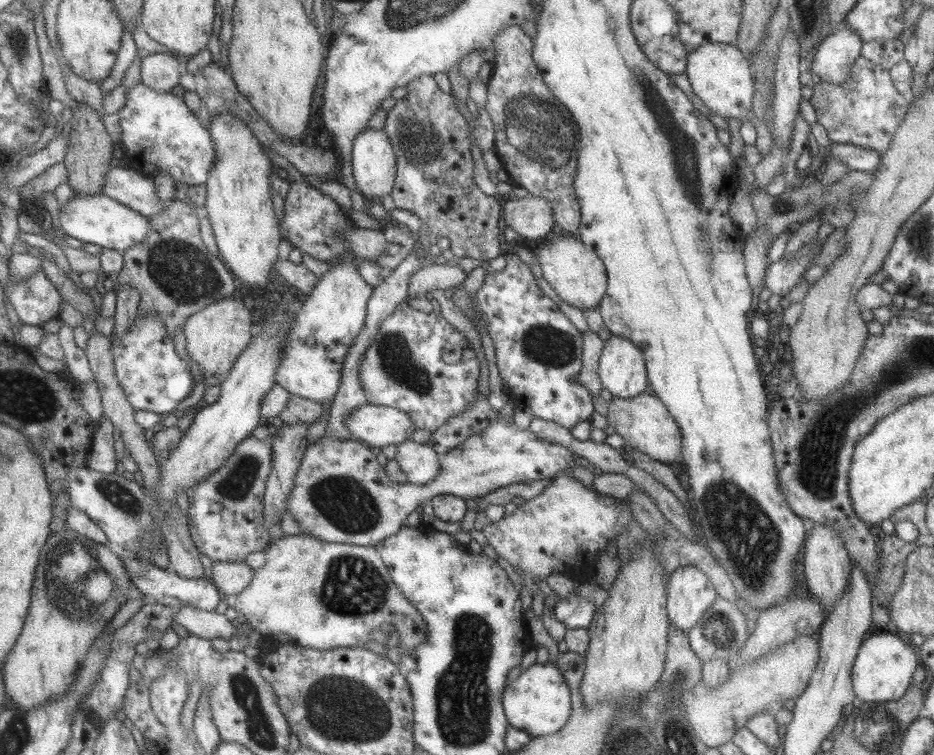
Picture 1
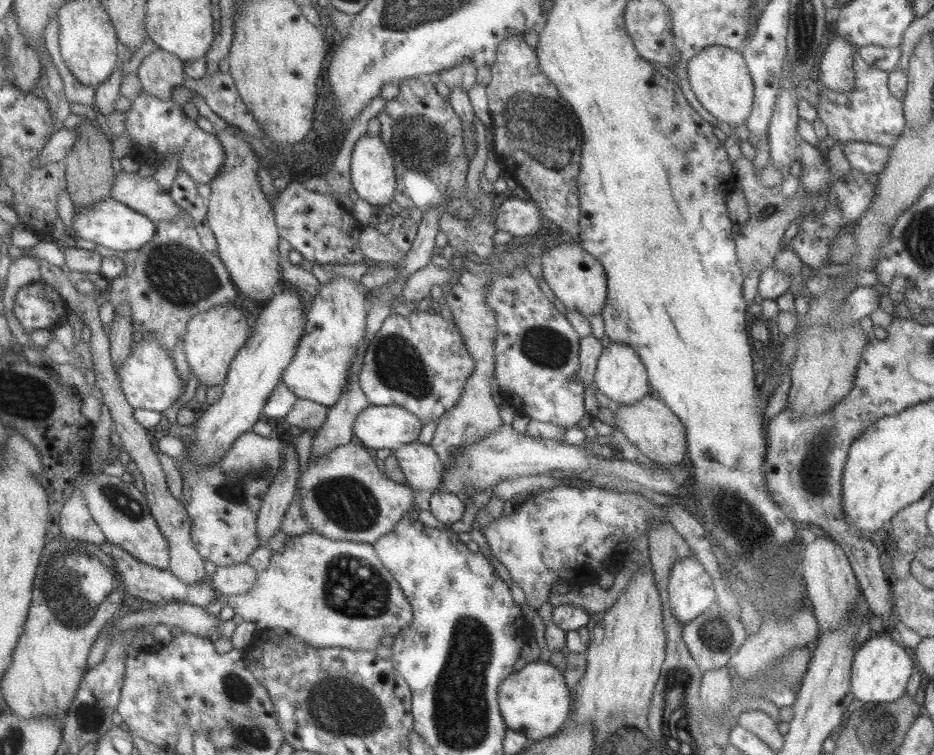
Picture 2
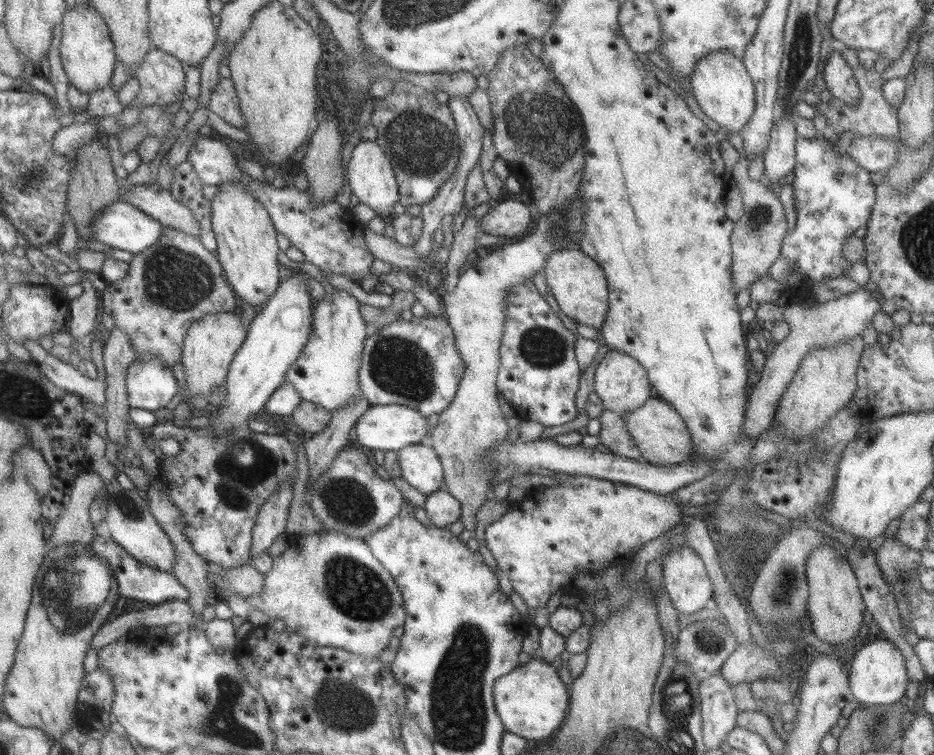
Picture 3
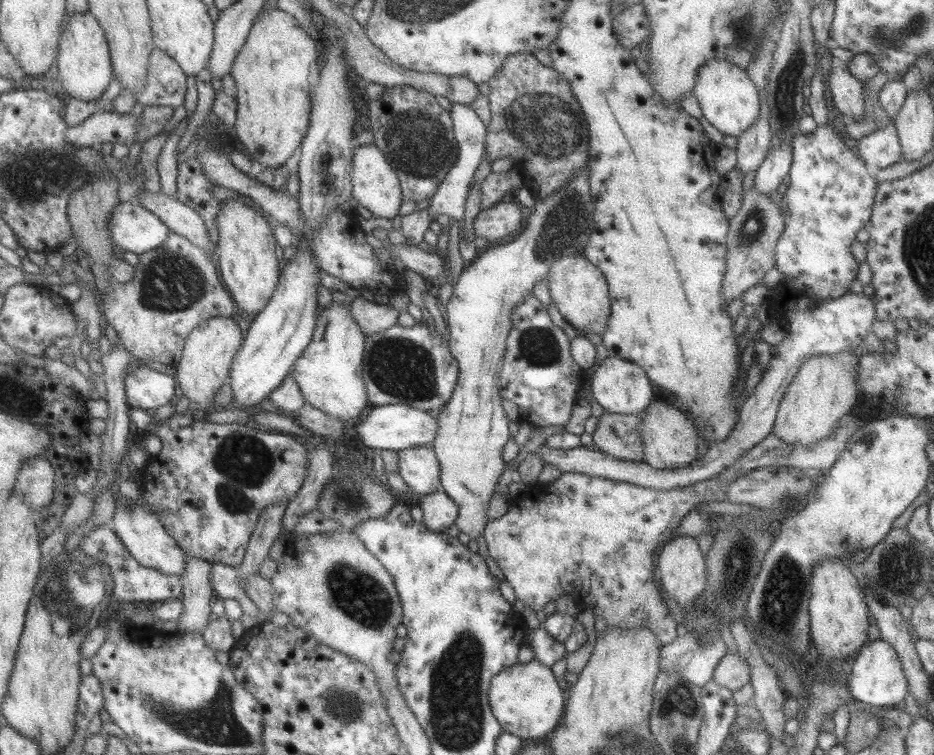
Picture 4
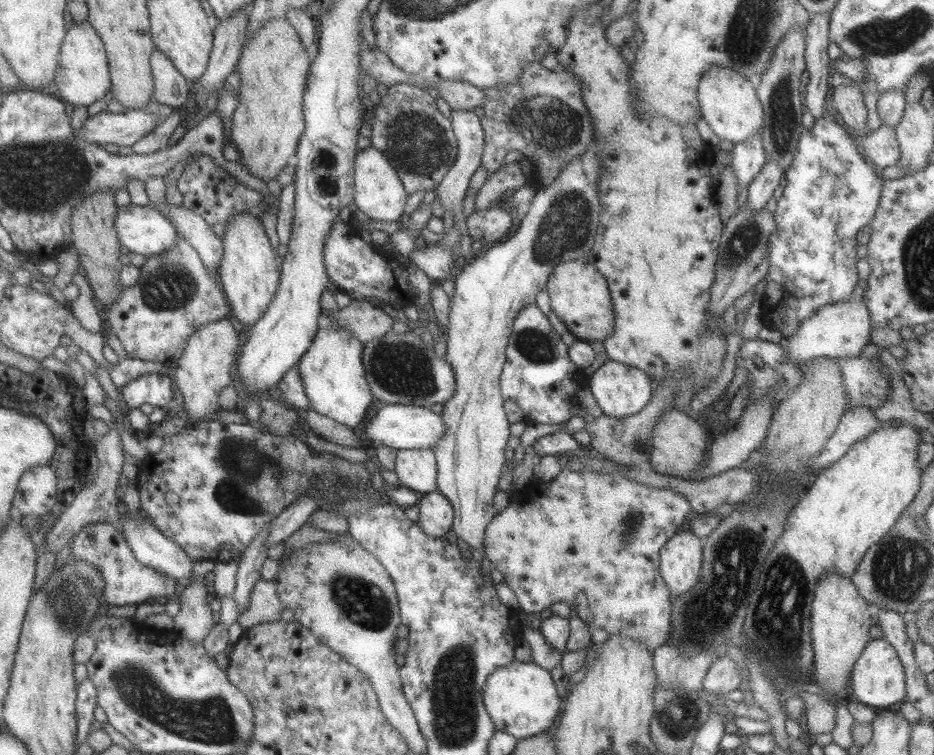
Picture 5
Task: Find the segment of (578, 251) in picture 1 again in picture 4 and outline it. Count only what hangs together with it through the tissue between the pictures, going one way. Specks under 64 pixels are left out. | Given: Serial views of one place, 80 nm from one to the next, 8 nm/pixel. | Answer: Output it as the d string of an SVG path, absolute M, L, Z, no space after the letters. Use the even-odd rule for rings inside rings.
M583 254L556 258L547 271L548 292L557 312L580 333L601 335L609 319L610 300L608 287L597 267L593 266Z

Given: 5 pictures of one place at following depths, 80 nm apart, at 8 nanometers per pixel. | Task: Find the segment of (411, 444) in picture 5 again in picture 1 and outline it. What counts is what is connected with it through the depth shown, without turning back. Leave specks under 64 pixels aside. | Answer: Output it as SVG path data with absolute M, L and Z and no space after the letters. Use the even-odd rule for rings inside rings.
M371 404L355 408L345 417L345 422L351 438L371 448L382 448L389 444L395 447L411 438L417 429L405 412Z

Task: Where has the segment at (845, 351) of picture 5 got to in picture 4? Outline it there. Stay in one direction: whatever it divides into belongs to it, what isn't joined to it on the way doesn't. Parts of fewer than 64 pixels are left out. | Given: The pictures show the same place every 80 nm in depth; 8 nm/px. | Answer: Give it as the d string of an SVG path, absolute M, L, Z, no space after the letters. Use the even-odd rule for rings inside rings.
M845 294L837 299L826 299L817 308L803 312L791 311L787 315L784 338L775 346L775 355L769 361L768 369L763 372L760 381L755 385L755 390L744 400L737 413L737 422L731 432L720 441L713 441L705 446L699 457L688 463L683 468L655 469L647 463L619 460L604 452L597 451L594 447L576 446L569 450L559 448L546 448L542 445L536 454L540 456L543 464L551 464L561 472L574 472L611 480L630 482L637 486L657 490L669 490L675 487L686 487L703 480L715 478L727 466L733 464L743 453L753 445L765 438L774 424L777 408L782 394L786 392L788 384L797 374L799 367L810 357L815 355L835 355L839 352L857 352L862 346L862 341L867 336L870 326L875 318L875 307L871 298L863 294Z

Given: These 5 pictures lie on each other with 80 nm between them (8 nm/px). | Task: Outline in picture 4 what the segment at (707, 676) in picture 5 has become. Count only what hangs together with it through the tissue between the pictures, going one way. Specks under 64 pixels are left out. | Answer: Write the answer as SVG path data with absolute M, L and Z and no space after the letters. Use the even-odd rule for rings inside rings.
M738 651L732 654L725 654L715 665L710 680L719 686L731 691L737 691L749 680L749 669L746 660L738 655Z

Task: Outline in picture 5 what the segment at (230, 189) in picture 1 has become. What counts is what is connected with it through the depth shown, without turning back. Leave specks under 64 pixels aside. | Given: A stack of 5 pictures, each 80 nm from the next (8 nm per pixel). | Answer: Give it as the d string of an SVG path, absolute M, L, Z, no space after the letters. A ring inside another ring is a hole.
M236 212L229 217L222 236L222 259L217 279L237 322L250 328L265 313L279 285L280 259L271 248L259 217Z

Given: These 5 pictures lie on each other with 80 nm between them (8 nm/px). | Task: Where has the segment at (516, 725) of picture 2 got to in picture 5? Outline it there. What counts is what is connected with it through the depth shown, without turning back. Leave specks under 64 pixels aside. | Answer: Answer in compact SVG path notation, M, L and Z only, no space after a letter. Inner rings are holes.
M511 661L487 675L482 703L496 730L517 739L541 733L560 716L563 699L557 696L549 672L533 662Z

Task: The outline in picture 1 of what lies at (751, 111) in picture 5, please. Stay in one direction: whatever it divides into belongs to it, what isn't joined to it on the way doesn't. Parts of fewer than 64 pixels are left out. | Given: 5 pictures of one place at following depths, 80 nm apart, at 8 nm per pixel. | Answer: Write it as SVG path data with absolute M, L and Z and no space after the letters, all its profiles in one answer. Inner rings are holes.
M706 42L686 56L685 74L693 94L701 100L705 108L726 118L745 118L752 105L754 80L748 60L732 43Z

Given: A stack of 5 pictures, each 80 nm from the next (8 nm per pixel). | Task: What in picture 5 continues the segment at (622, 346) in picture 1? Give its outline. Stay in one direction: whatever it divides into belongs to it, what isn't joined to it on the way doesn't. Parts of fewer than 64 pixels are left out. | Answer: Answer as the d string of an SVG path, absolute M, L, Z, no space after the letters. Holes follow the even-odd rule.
M607 360L599 366L585 384L589 387L602 415L617 419L636 414L647 402L650 402L651 398L649 375L643 370L613 360Z

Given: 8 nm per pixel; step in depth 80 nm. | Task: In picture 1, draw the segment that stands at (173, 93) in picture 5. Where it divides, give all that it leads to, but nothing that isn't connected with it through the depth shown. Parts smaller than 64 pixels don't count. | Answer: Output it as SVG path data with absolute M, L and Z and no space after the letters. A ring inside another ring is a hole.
M165 52L147 55L140 63L140 82L155 92L170 92L183 72L177 59Z

